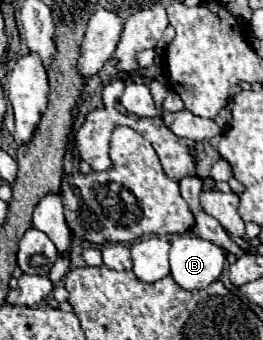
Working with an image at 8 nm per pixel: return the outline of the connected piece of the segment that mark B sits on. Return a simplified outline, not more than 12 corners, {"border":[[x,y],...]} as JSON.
{"border":[[193,233],[171,239],[181,289],[219,279],[225,251]]}

